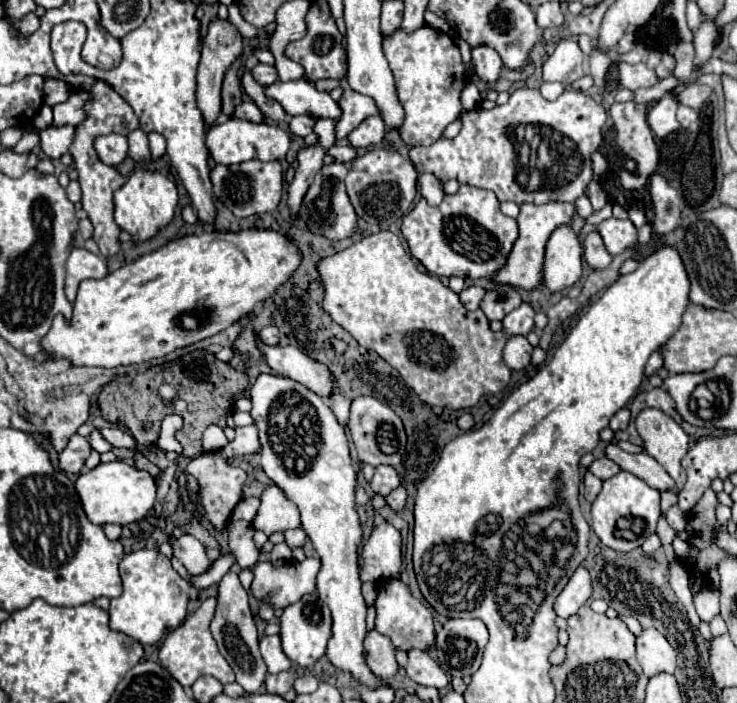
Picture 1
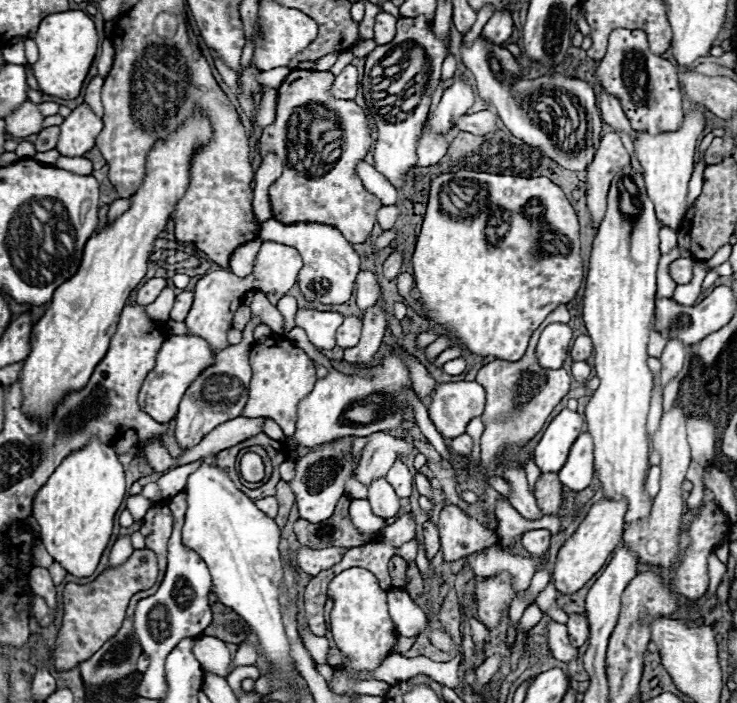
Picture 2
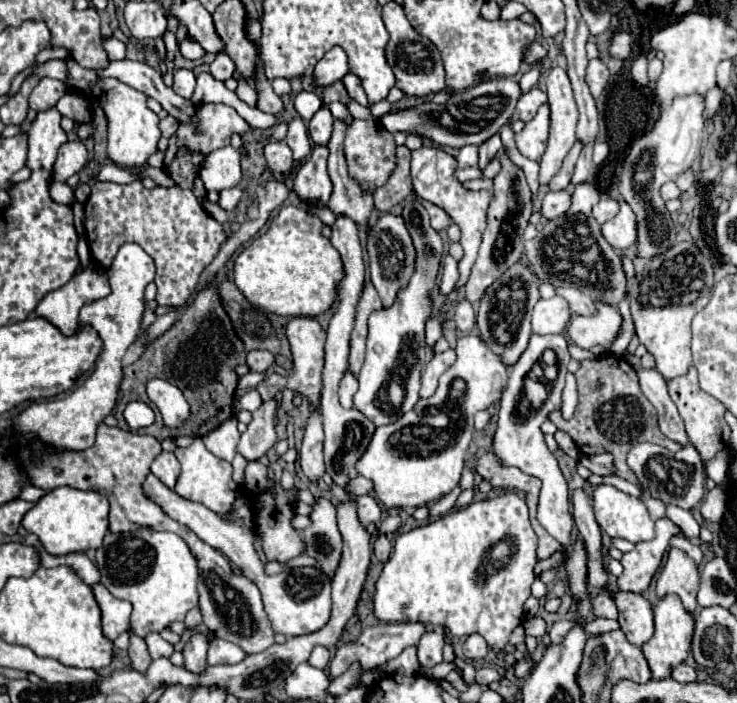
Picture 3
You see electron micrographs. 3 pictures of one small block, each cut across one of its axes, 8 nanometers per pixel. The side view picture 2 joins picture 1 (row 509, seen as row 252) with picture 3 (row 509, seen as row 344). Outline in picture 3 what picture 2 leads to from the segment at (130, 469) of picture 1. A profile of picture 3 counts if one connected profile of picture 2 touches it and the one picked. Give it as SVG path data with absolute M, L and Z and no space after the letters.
M56 488L54 492L46 492L30 512L26 512L22 526L26 528L26 532L38 536L40 544L44 546L44 550L52 556L64 556L64 554L72 554L72 552L86 552L90 548L100 548L102 546L102 538L108 532L108 500L98 494L98 492L84 492L84 490L76 490L76 488Z

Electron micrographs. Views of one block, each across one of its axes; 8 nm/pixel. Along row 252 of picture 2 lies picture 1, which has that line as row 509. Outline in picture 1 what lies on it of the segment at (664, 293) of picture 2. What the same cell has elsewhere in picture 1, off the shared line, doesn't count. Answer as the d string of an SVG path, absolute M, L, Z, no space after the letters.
M672 506L668 512L664 512L664 518L668 520L668 524L676 530L676 532L682 532L686 528L686 514L678 508L678 506Z

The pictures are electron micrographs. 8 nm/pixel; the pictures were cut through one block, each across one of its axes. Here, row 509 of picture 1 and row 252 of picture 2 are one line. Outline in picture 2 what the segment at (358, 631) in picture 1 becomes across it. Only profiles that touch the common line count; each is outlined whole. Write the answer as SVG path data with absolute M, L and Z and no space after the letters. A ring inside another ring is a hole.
M270 218L262 222L260 230L260 240L274 240L278 244L290 244L296 248L304 260L302 270L298 272L298 286L308 304L344 304L354 288L354 280L360 272L360 256L352 248L352 244L332 226L328 224L288 224L284 226L282 222ZM318 280L326 280L326 292L314 292L314 284Z

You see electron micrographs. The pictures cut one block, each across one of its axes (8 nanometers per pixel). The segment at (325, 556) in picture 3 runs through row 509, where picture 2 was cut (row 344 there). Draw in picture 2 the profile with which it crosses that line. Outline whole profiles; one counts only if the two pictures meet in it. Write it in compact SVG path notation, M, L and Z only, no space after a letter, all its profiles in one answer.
M298 310L296 326L304 328L308 340L318 350L332 350L336 346L334 334L342 324L342 314L338 312L316 312L316 310Z

